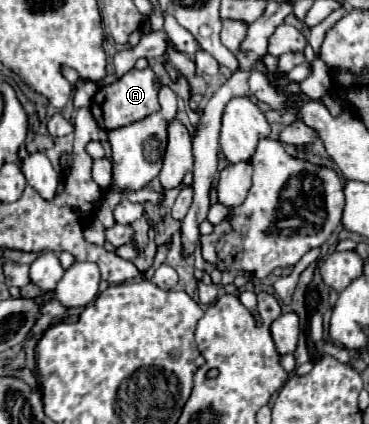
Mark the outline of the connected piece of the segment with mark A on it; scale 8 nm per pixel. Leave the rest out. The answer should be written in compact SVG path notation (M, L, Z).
M149 66L143 70L133 68L125 76L121 76L117 82L113 82L109 86L101 86L97 90L97 94L93 96L93 102L91 102L93 104L91 114L93 114L95 122L99 124L99 128L103 128L103 130L115 130L121 126L129 126L135 120L141 120L159 110L159 102L157 102L159 88L161 88L161 84Z

